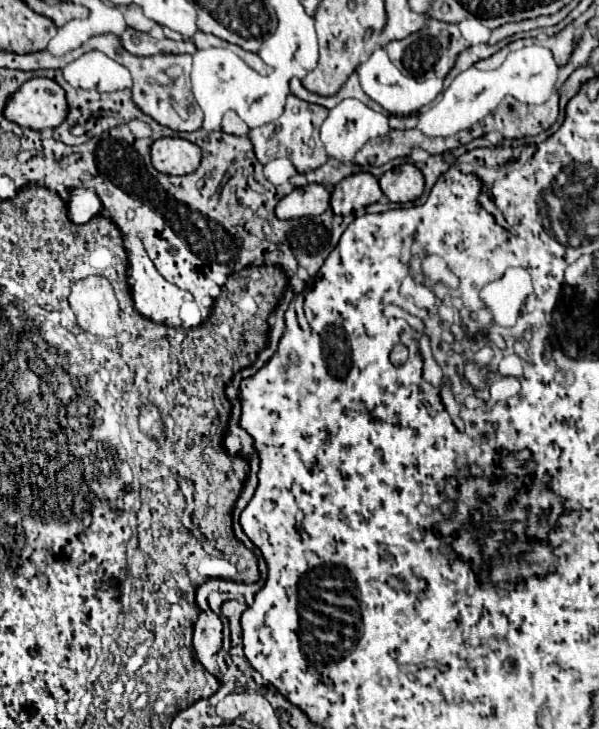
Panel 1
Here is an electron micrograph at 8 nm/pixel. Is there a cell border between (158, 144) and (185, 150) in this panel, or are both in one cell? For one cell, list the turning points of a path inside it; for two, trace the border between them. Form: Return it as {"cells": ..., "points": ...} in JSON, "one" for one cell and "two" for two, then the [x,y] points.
{"cells":"one","points":[[169,153]]}

